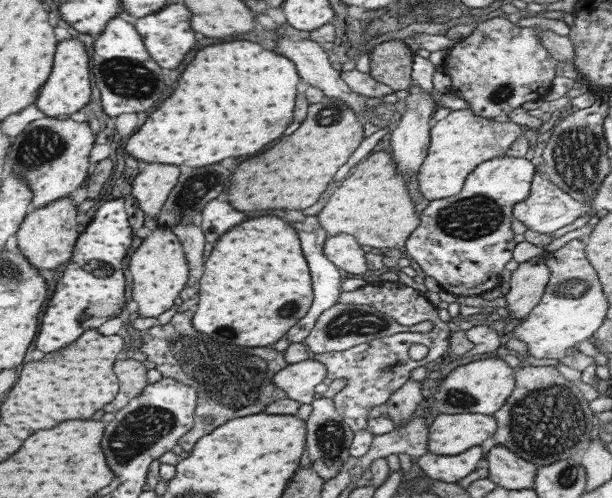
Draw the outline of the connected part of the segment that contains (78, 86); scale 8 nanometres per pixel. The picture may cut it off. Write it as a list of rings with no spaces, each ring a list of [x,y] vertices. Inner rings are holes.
[[[66,39],[61,41],[56,51],[56,59],[52,69],[52,75],[48,83],[41,90],[40,97],[36,101],[37,107],[43,110],[48,117],[61,118],[72,116],[73,113],[81,111],[91,99],[91,65],[89,65],[89,53],[83,42],[77,39]]]

